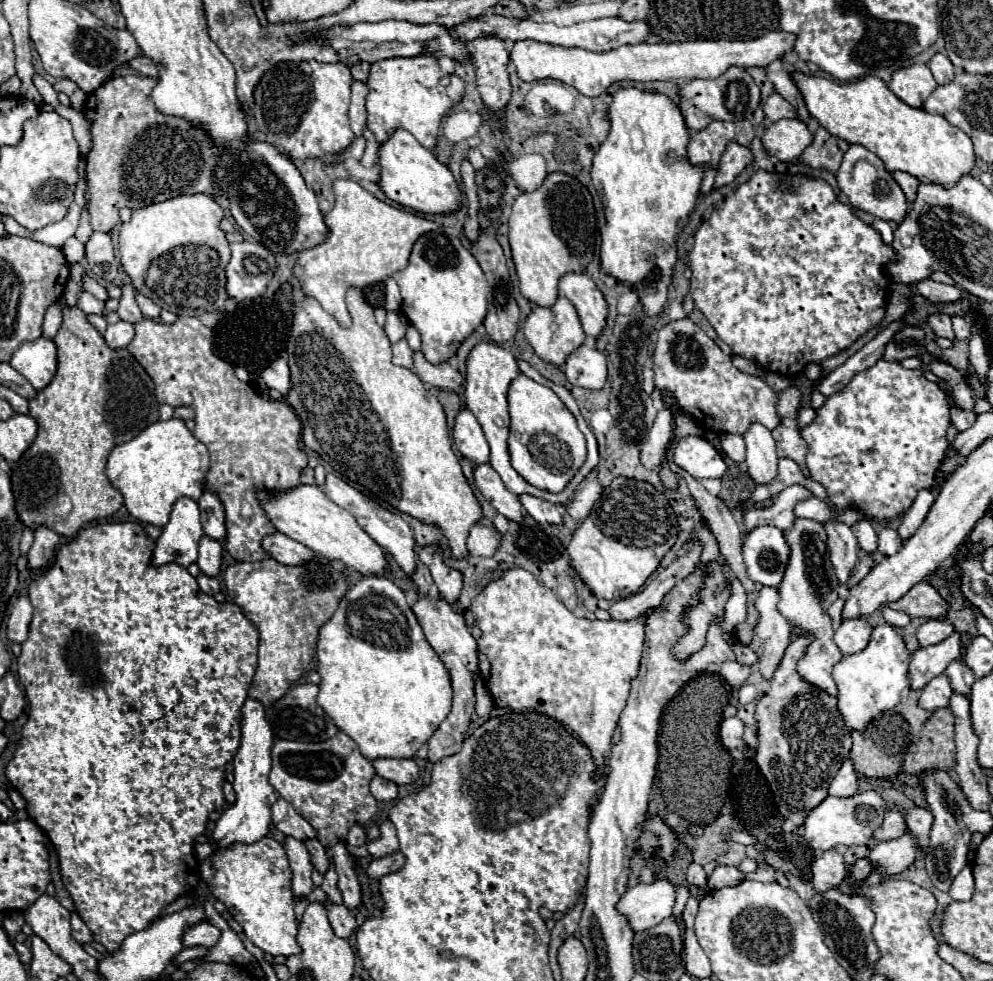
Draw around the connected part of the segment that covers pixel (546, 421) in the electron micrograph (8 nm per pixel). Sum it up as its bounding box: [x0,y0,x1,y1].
[507,374,587,492]

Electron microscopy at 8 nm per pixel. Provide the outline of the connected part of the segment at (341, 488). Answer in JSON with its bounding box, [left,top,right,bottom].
[325,473,415,578]

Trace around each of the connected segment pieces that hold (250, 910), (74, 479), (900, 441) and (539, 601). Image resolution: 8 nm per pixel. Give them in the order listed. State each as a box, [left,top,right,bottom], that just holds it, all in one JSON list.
[[201,836,301,958],[11,304,159,538],[801,358,951,520],[471,568,649,766]]

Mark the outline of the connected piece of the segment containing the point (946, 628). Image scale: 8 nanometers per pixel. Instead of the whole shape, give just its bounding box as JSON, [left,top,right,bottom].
[917,620,955,646]

